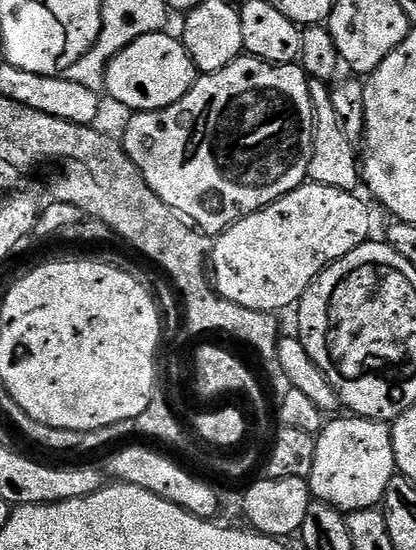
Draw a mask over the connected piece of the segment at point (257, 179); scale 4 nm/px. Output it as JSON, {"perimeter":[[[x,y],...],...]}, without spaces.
{"perimeter":[[[243,54],[228,66],[224,66],[224,70],[199,75],[195,79],[194,85],[188,90],[188,94],[184,94],[184,98],[180,98],[180,102],[155,112],[133,113],[129,117],[131,120],[126,124],[126,137],[121,137],[120,143],[125,148],[128,158],[132,158],[132,162],[140,170],[144,182],[148,182],[150,189],[162,201],[168,206],[172,206],[172,210],[176,210],[180,215],[186,217],[201,231],[207,234],[217,234],[230,228],[237,220],[242,220],[248,214],[268,207],[280,197],[287,196],[292,190],[307,183],[314,149],[314,103],[310,97],[310,81],[311,77],[307,76],[301,63],[269,64],[267,60],[257,60],[254,56]]]}

